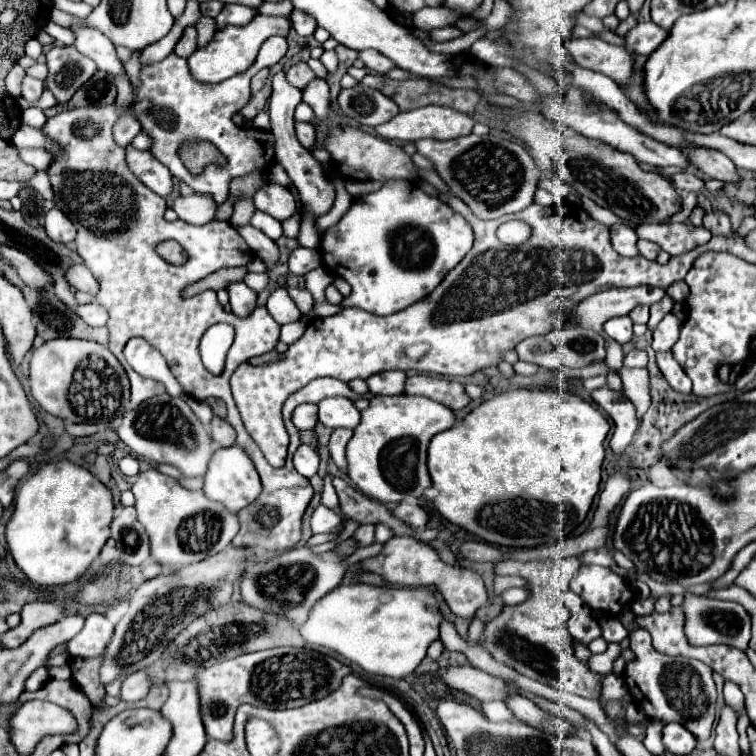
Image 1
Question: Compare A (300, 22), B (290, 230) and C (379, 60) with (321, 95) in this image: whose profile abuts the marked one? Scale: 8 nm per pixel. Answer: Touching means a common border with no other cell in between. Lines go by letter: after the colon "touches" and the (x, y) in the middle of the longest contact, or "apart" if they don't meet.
A: apart
B: apart
C: apart

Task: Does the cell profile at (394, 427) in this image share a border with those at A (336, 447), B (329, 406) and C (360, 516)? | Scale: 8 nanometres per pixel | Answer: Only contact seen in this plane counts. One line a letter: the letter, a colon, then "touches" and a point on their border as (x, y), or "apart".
A: touches (345, 453)
B: touches (359, 421)
C: touches (372, 498)

